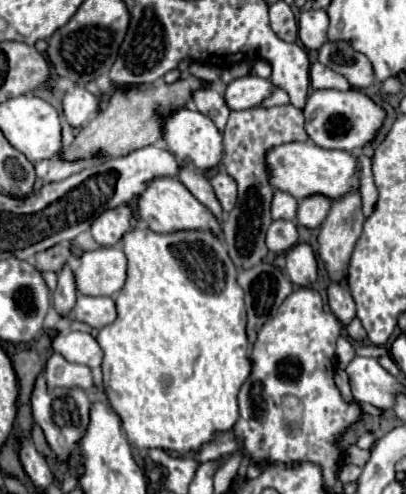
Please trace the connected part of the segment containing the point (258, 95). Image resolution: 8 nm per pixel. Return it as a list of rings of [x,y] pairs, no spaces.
[[[257,75],[233,79],[225,89],[225,103],[229,109],[251,109],[257,107],[265,97],[271,95],[273,85]]]

